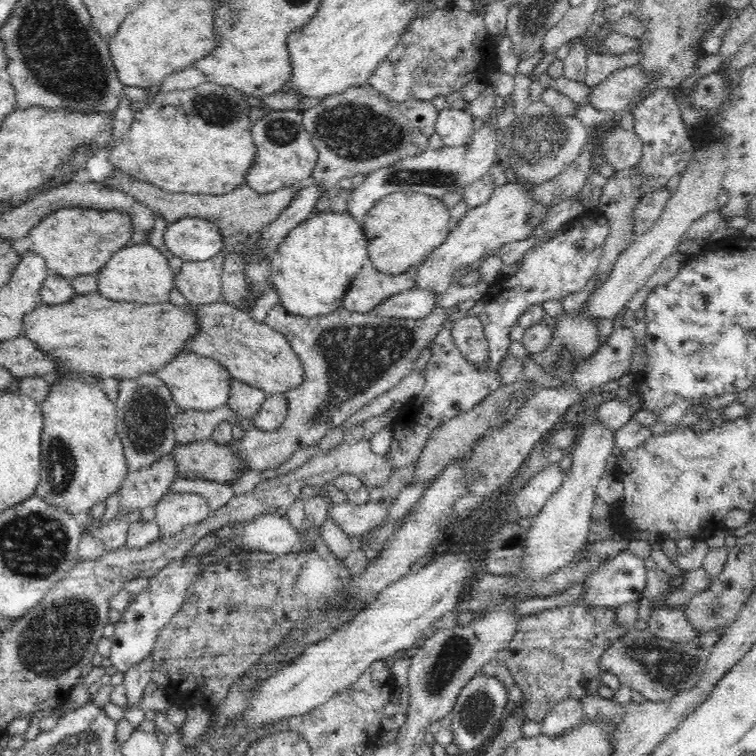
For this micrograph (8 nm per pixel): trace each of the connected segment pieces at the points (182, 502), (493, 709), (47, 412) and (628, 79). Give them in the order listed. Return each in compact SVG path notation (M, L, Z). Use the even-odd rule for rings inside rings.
M169 493L155 508L155 521L162 536L171 536L181 532L185 527L196 525L208 518L211 511L207 501L195 493Z
M478 671L474 678L462 688L458 694L456 704L452 708L450 721L452 721L452 733L454 733L454 745L458 745L463 752L482 751L489 742L492 742L501 728L502 712L506 708L509 694L506 687L494 676L486 676Z
M54 376L50 378L50 394L38 404L42 409L43 428L41 431L41 472L36 495L58 511L70 514L88 513L100 502L105 502L114 493L119 493L129 467L124 445L118 436L117 410L115 403L108 399L98 385L79 379Z
M639 66L618 69L598 86L592 86L588 104L598 111L625 110L632 104L632 100L652 82L654 75L644 73Z

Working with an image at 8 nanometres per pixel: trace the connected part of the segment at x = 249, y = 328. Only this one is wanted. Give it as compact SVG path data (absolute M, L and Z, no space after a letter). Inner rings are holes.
M223 300L192 308L198 317L198 334L186 342L186 351L212 357L226 367L233 379L263 390L265 393L284 393L298 388L304 378L300 357L294 353L284 334L266 323L256 322L250 312L240 310Z

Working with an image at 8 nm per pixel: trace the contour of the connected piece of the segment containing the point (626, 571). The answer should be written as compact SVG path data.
M629 550L620 551L615 557L606 558L602 566L594 574L584 580L584 593L580 599L585 601L585 607L616 608L643 597L646 588L646 566L644 559L635 556Z

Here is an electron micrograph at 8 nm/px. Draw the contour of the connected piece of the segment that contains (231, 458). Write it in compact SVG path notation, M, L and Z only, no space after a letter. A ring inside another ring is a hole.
M211 438L188 444L175 442L170 456L175 457L178 477L234 483L251 467L230 445L215 443Z

